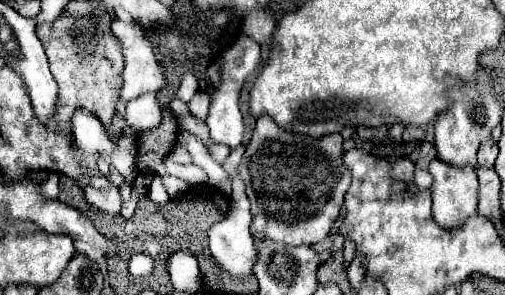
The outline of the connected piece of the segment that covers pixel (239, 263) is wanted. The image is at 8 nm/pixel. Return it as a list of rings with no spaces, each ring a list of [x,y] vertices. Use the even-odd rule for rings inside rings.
[[[237,146],[231,150],[227,162],[223,164],[225,170],[233,176],[233,192],[231,192],[231,212],[227,214],[225,220],[221,220],[219,224],[213,224],[209,228],[209,250],[211,256],[215,258],[215,262],[219,266],[223,266],[231,276],[237,278],[247,278],[253,274],[253,264],[257,260],[257,252],[253,246],[253,236],[249,232],[249,224],[251,224],[251,212],[249,212],[249,200],[245,196],[245,186],[243,180],[237,174],[237,164],[241,162],[242,156],[245,152],[245,146]]]

